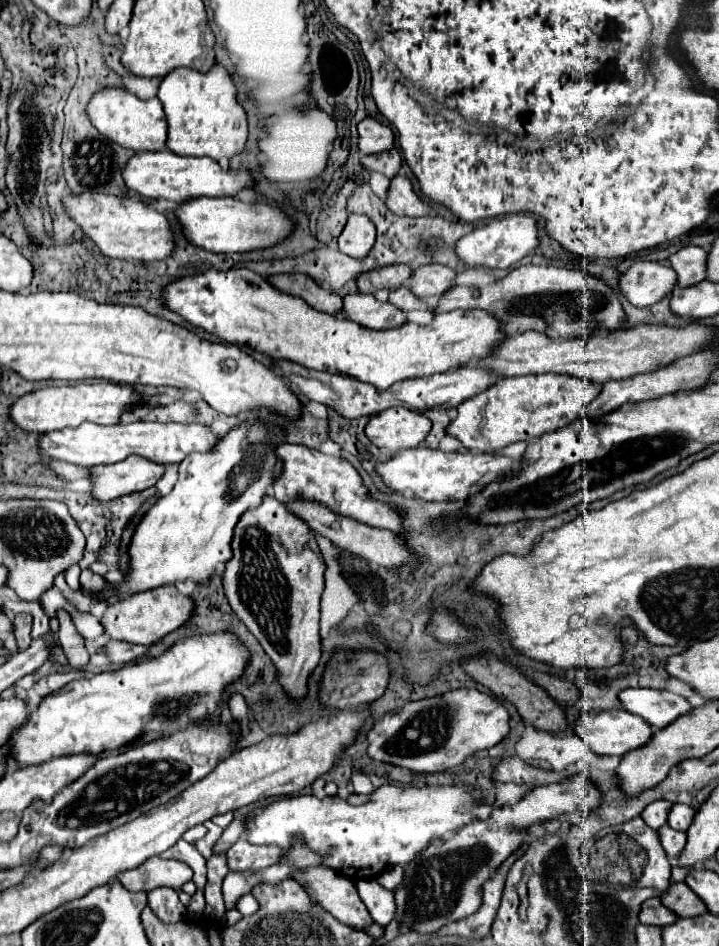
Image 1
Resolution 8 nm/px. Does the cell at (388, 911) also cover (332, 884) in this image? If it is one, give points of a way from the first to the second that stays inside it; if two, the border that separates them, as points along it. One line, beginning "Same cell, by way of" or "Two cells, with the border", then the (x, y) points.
Two cells, with the border (356, 882), (359, 895), (361, 896), (363, 903), (365, 903), (365, 905), (367, 906), (367, 909), (369, 910), (369, 915), (371, 915), (374, 922)

